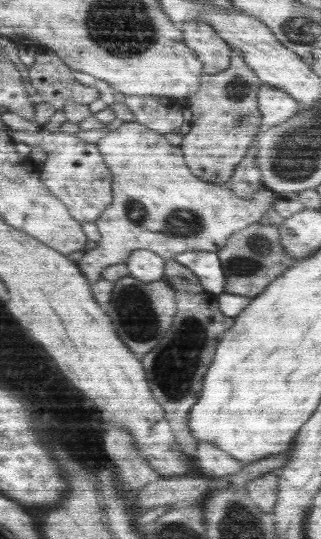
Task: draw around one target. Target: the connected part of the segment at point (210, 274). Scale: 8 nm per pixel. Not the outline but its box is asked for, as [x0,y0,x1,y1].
[173,251,226,295]

